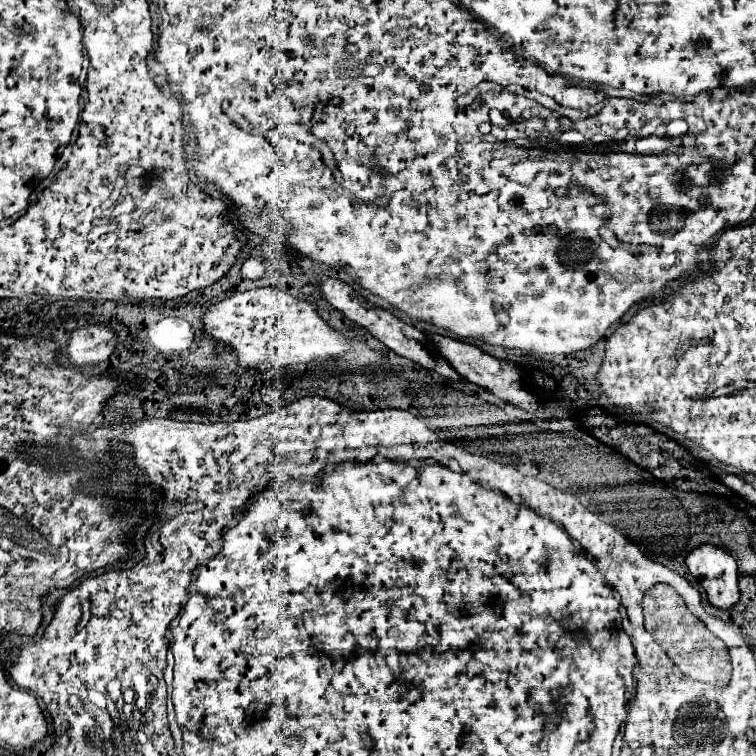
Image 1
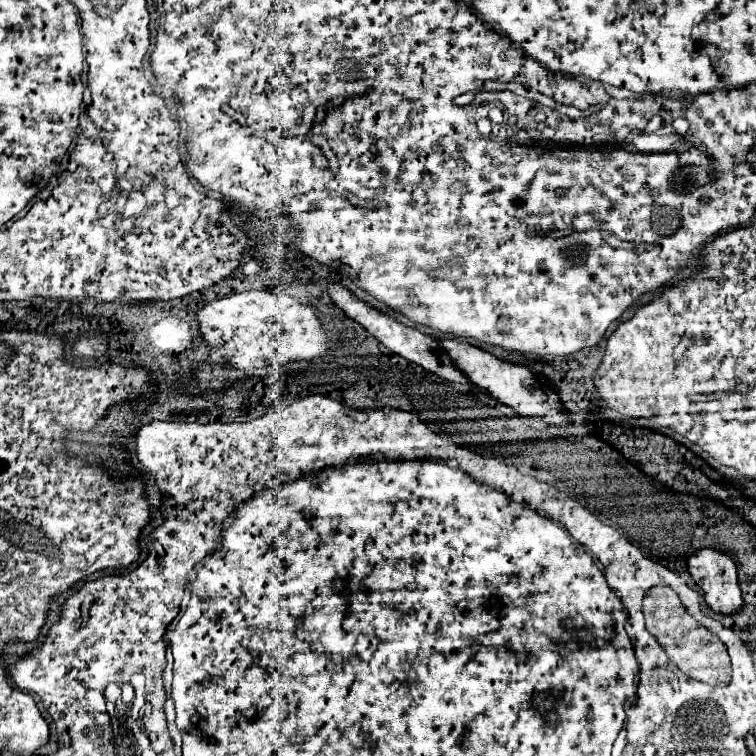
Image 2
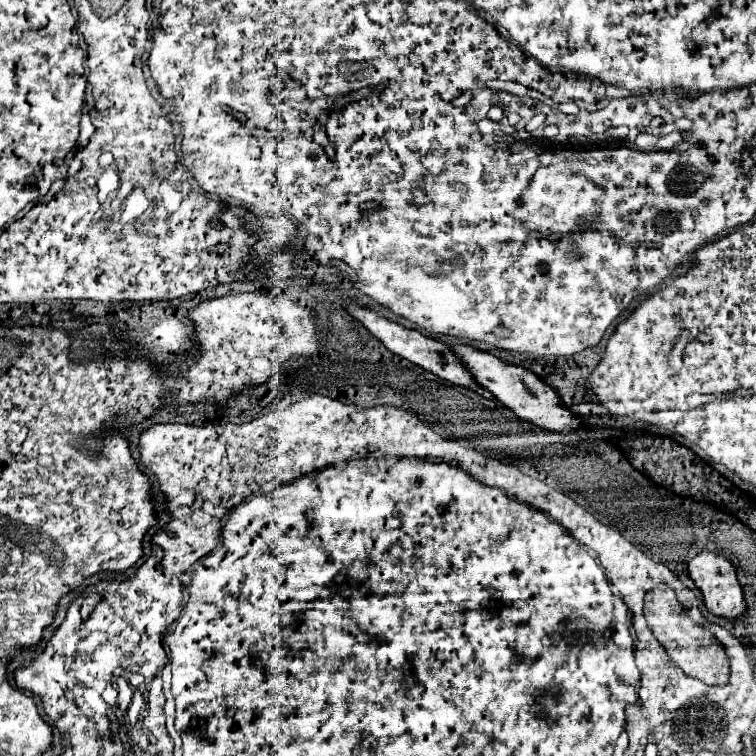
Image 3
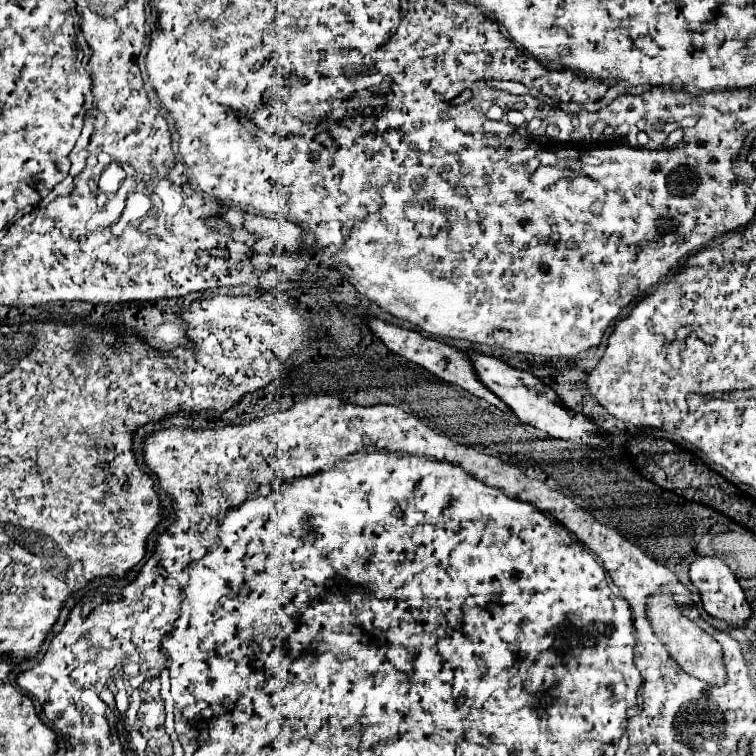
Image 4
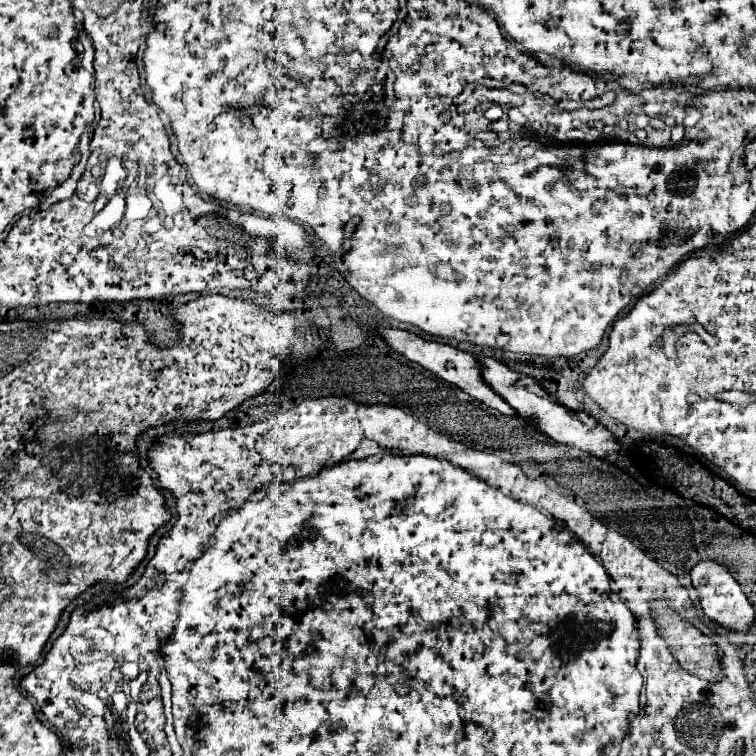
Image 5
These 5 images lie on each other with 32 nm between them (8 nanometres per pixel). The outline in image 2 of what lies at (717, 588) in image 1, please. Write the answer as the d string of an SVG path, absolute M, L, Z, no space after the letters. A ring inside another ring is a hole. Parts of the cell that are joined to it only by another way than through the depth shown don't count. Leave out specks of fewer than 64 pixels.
M704 548L688 558L688 572L704 590L706 606L716 614L736 614L742 608L736 564L730 556Z

